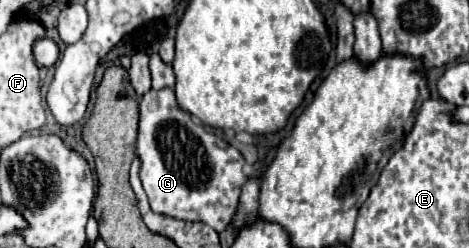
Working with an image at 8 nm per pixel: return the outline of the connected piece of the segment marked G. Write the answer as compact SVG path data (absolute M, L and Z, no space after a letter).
M162 88L162 90L150 90L140 98L140 128L138 128L138 156L142 160L140 168L140 180L142 188L148 196L150 208L156 214L164 214L178 220L190 220L190 222L202 222L214 228L216 232L222 232L228 228L234 210L238 206L240 188L246 182L244 176L244 156L230 146L228 142L222 142L212 132L208 134L204 126L194 124L192 116L176 104L174 90Z

